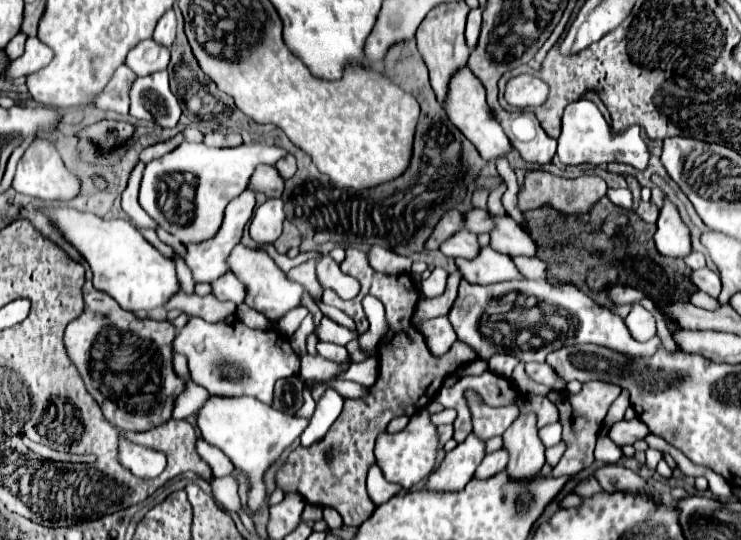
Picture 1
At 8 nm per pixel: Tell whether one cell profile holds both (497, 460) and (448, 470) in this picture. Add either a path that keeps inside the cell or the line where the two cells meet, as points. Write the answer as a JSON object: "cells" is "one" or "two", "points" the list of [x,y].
{"cells":"two","points":[[473,479],[474,472],[478,469],[478,466],[480,465],[480,462],[482,462],[482,460],[484,459],[485,454]]}

